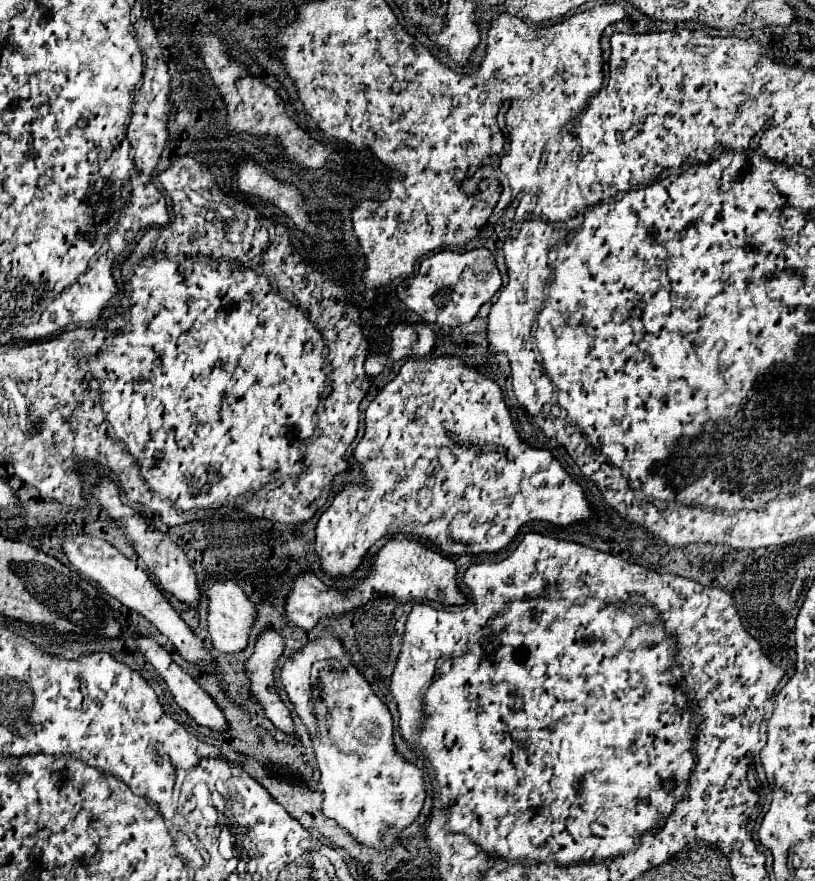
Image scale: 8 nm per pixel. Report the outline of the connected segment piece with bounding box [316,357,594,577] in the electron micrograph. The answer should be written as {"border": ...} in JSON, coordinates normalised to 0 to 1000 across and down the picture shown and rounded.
{"border":[[[537,405],[533,410],[508,410],[501,407],[491,423],[466,442],[466,446],[461,448],[461,453],[454,457],[454,462],[449,464],[449,487],[447,487],[447,496],[444,501],[437,505],[432,519],[437,521],[437,526],[444,530],[449,546],[442,551],[422,551],[420,557],[415,557],[415,562],[410,564],[407,573],[393,585],[390,596],[388,596],[388,628],[393,630],[393,641],[400,650],[405,653],[429,653],[444,637],[447,628],[469,610],[469,607],[486,607],[486,605],[506,605],[515,612],[525,612],[528,616],[533,616],[542,628],[547,630],[567,630],[567,628],[609,628],[613,623],[618,623],[633,607],[633,603],[638,600],[638,596],[653,591],[653,589],[665,589],[665,591],[675,591],[685,598],[694,598],[704,591],[714,591],[714,589],[724,589],[729,582],[717,564],[714,553],[702,546],[702,541],[690,532],[690,528],[677,519],[675,512],[670,510],[653,510],[648,505],[643,505],[636,498],[636,491],[628,482],[628,473],[626,467],[616,453],[616,444],[613,439],[604,432],[596,430],[594,426],[589,426],[582,419],[569,417],[562,407],[557,405]]]}

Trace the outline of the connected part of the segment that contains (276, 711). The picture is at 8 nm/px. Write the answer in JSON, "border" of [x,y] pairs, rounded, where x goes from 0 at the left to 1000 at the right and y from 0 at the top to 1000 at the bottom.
{"border":[[[336,714],[321,716],[314,725],[312,741],[299,753],[299,762],[307,771],[307,787],[317,793],[324,812],[348,832],[361,832],[358,814],[336,782],[334,759],[346,737],[348,737],[348,725]]]}

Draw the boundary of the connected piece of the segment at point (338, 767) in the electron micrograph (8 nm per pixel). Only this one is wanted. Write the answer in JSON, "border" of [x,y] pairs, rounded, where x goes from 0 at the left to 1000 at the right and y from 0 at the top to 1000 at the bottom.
{"border":[[[400,712],[390,725],[361,739],[346,755],[344,771],[383,839],[383,850],[395,877],[393,898],[398,925],[447,959],[459,964],[479,961],[488,946],[513,927],[518,911],[523,914],[525,898],[530,902],[524,880],[520,883],[523,904],[518,875],[498,866],[483,850],[483,809],[459,789],[454,775],[437,759],[429,739],[407,712]]]}

